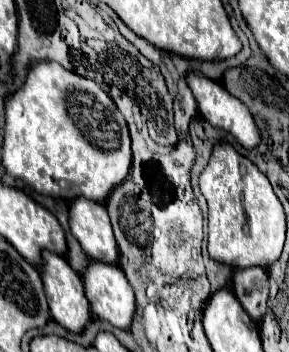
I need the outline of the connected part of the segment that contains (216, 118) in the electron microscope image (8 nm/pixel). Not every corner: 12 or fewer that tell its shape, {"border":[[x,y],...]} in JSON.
{"border":[[187,76],[201,116],[243,148],[261,142],[251,112],[221,84]]}

